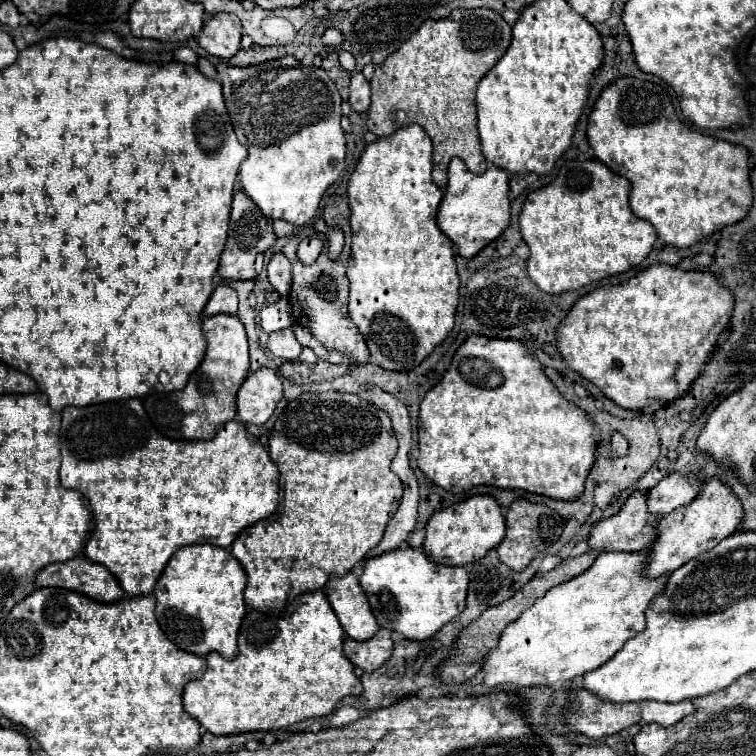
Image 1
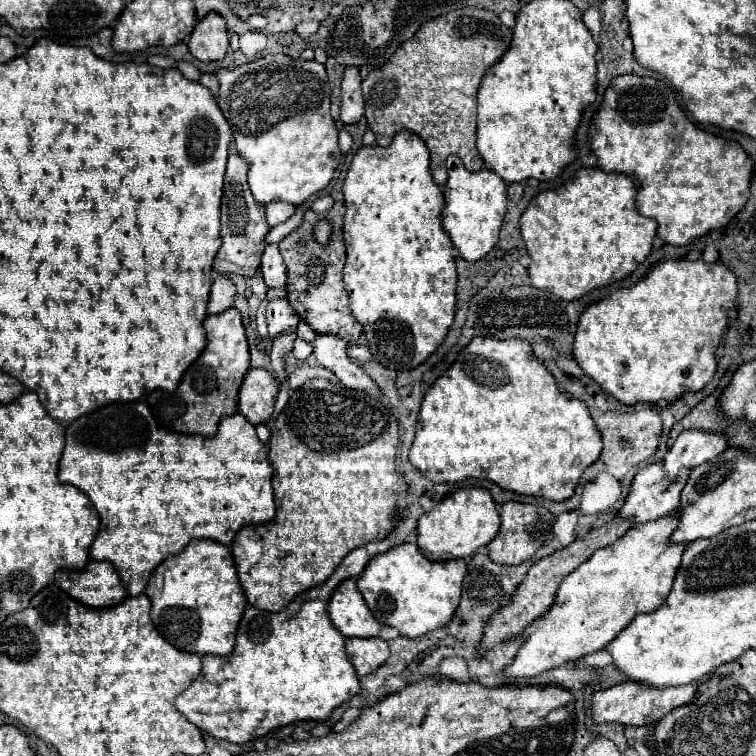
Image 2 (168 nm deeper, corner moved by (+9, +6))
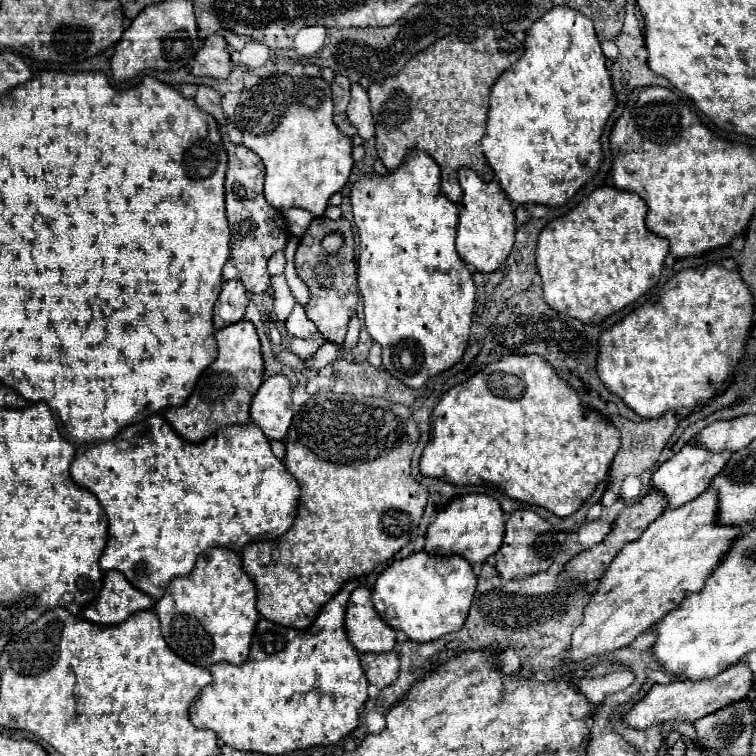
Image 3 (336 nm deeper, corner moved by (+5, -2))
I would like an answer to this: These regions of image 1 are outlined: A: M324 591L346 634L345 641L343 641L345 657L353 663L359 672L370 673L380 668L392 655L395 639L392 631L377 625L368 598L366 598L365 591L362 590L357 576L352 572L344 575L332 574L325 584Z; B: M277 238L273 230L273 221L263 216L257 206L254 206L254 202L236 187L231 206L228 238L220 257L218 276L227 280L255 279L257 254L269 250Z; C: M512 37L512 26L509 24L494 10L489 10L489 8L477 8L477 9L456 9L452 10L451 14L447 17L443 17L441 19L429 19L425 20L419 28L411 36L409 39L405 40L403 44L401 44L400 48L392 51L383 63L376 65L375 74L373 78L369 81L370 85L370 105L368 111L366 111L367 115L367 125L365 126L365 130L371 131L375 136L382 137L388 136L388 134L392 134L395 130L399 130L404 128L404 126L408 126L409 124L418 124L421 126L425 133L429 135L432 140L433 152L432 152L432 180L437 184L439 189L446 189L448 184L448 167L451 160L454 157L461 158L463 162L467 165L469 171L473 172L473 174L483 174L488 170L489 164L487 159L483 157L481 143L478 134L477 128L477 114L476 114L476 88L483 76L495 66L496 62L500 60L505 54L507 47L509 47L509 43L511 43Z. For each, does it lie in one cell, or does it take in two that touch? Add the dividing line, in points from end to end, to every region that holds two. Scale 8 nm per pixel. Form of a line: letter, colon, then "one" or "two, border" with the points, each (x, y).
A: two, border (380, 629), (367, 639), (361, 641), (346, 637)
B: one
C: one

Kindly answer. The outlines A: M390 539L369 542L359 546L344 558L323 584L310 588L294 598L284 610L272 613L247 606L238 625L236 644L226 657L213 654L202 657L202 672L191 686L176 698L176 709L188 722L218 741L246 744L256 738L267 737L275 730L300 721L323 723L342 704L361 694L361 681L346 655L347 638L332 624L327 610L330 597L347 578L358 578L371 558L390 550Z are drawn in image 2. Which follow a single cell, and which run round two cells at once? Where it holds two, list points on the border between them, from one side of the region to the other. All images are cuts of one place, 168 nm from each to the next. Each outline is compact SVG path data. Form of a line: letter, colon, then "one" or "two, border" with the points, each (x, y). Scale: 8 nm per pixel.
A: one

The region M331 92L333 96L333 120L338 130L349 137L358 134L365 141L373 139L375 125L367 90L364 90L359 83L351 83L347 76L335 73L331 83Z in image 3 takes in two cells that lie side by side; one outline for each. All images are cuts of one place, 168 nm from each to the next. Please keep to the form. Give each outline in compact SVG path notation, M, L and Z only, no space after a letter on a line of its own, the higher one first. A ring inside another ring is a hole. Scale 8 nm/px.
M335 73L331 83L331 92L333 96L333 120L338 130L349 137L356 135L356 128L351 126L347 120L347 107L351 98L350 79L345 75Z
M351 83L351 98L347 107L347 120L365 141L375 135L374 119L367 90L359 83Z

